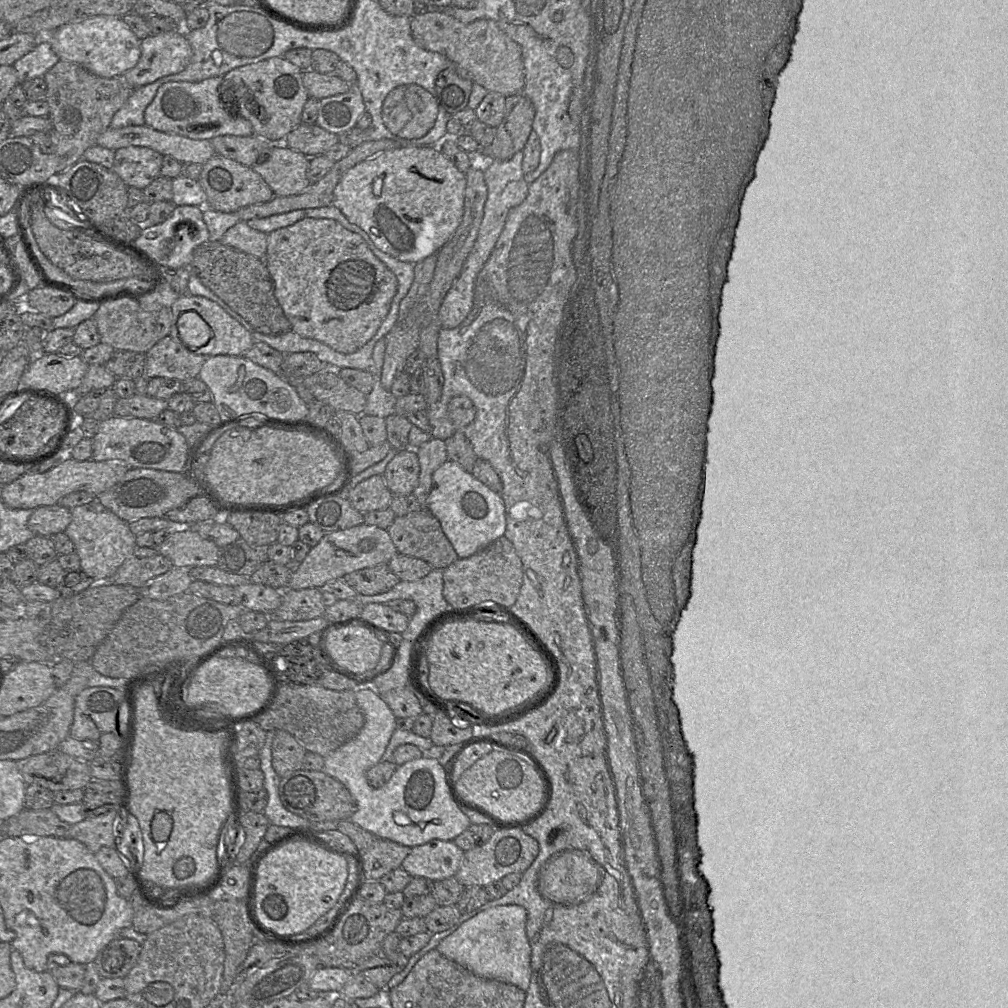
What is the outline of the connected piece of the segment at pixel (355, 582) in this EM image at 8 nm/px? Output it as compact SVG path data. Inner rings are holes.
M388 563L355 570L346 574L342 580L352 587L357 594L376 595L395 586L400 579L391 571Z

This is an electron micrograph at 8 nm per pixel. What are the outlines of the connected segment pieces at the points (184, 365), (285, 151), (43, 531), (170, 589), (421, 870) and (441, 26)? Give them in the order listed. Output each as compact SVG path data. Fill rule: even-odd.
M167 335L145 353L145 375L148 379L164 377L179 381L196 378L206 358Z
M281 143L270 145L268 161L252 168L270 186L275 196L290 196L302 192L311 184L308 179L310 158Z
M58 505L34 509L28 520L28 527L36 536L50 537L64 532L72 521L71 510Z
M172 567L162 575L148 580L141 590L141 598L165 600L171 596L188 591L193 579L189 569Z
M434 839L411 848L401 867L411 877L439 881L455 877L462 863L463 853L453 841Z
M417 11L410 19L410 28L417 44L445 56L455 67L463 68L472 82L483 86L488 92L503 96L522 93L525 69L521 48L495 21L478 19L463 23L442 12Z

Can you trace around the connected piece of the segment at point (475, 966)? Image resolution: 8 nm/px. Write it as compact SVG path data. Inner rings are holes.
M499 905L459 923L436 949L477 976L512 984L526 991L531 980L531 949L526 935L526 911L519 905Z

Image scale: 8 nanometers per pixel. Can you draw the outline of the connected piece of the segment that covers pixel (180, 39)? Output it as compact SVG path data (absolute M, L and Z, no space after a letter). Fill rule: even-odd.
M183 28L149 35L141 40L139 61L121 78L128 86L138 88L161 77L181 72L191 57L192 48Z

